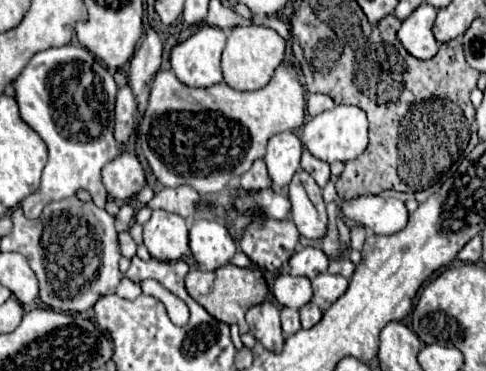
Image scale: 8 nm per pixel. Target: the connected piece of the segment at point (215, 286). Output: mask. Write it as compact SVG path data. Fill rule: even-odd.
M224 265L216 271L190 269L186 275L186 289L188 289L190 297L194 301L200 301L200 305L204 305L204 309L208 309L208 313L212 313L212 317L216 317L218 321L224 321L228 325L238 323L240 333L246 333L250 329L244 319L246 311L254 305L264 303L270 293L268 283L258 265L250 265L246 269L240 269L236 265Z

